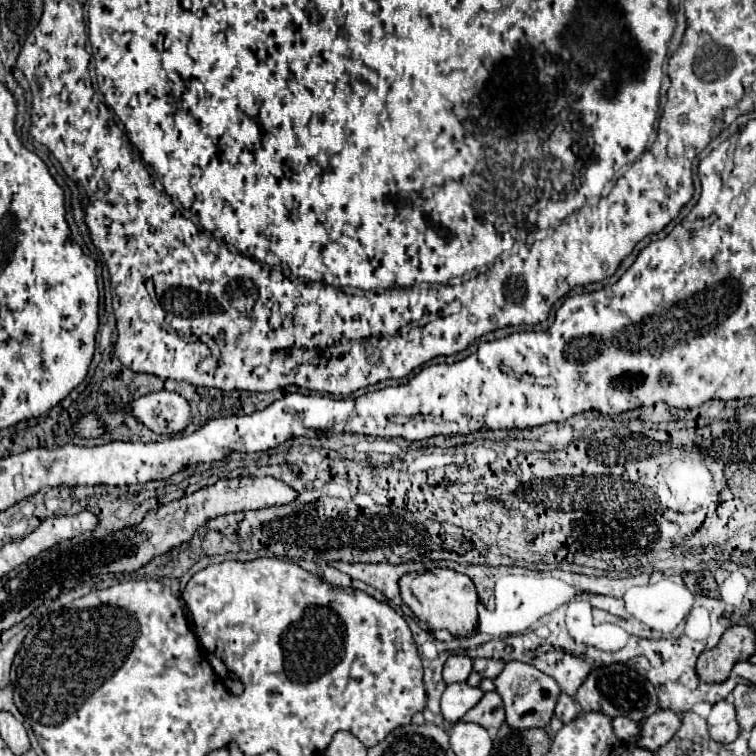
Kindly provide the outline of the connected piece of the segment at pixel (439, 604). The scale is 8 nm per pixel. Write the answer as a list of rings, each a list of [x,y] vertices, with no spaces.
[[[435,568],[427,572],[411,572],[399,580],[401,598],[413,610],[413,614],[427,622],[431,630],[449,630],[453,636],[465,636],[477,624],[477,592],[465,574],[459,574],[449,568]]]

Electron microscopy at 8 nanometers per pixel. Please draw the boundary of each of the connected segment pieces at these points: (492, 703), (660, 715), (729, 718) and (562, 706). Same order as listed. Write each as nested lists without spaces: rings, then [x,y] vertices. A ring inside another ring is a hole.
[[[485,692],[481,702],[473,706],[463,720],[475,722],[483,728],[499,728],[505,722],[505,710],[503,710],[503,700],[497,692]]]
[[[657,710],[643,722],[643,742],[635,742],[631,746],[643,746],[647,750],[659,750],[665,746],[675,732],[681,728],[681,716],[673,710]]]
[[[731,700],[717,702],[707,718],[707,724],[709,724],[709,734],[715,742],[729,744],[739,736],[739,722]]]
[[[561,694],[559,700],[557,700],[557,706],[555,706],[555,716],[557,716],[563,724],[567,724],[567,722],[571,722],[571,718],[575,718],[577,714],[579,714],[579,706],[577,706],[575,698],[571,698],[571,696],[567,696],[567,694]]]

